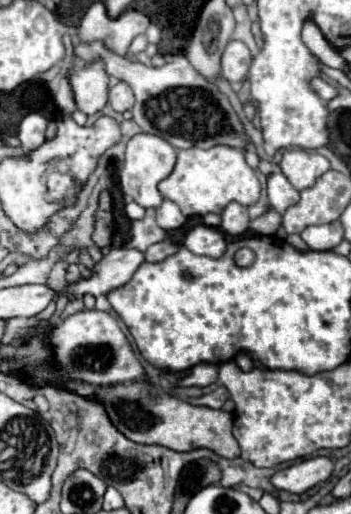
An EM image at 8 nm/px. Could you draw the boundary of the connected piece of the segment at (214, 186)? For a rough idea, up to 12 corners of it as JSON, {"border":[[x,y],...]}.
{"border":[[230,146],[180,150],[158,184],[184,216],[260,198],[256,172]]}

